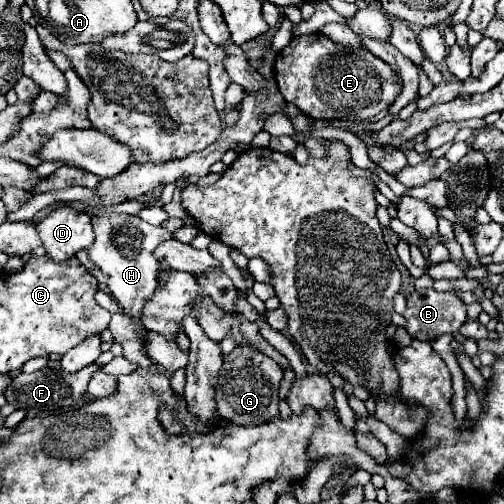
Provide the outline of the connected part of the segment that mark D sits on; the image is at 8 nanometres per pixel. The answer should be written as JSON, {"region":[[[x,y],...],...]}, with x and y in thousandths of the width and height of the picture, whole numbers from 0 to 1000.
{"region":[[[119,411],[71,442],[91,506],[127,522],[187,478],[179,427],[143,411]]]}

